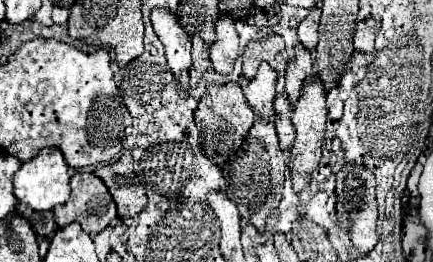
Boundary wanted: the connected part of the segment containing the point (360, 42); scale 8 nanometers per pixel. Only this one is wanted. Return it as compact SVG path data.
M368 17L356 25L356 35L354 35L354 47L362 53L368 53L374 49L374 39L380 29L380 17Z

